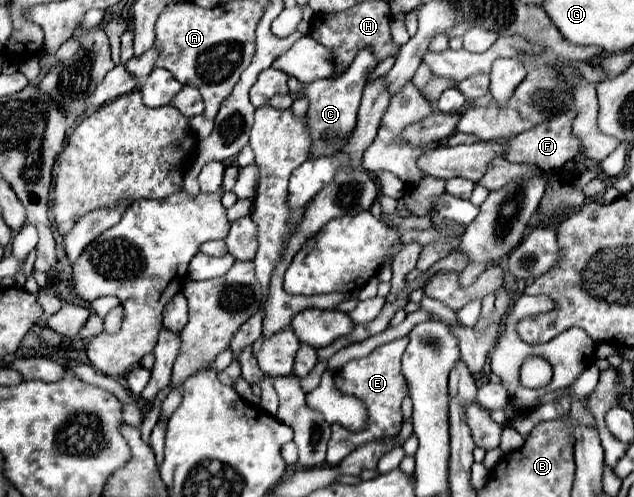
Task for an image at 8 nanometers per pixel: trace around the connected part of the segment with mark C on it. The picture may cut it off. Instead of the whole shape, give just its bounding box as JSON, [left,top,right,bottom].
[288,49,378,157]

